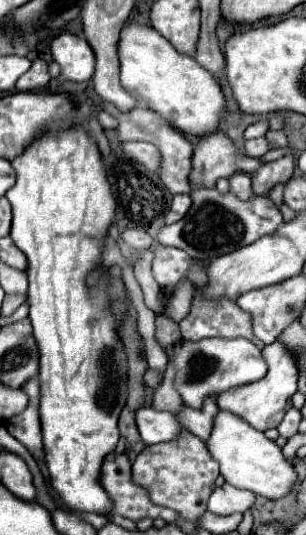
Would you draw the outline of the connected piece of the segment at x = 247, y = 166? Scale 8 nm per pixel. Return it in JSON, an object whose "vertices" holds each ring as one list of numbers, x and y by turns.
{"vertices":[[218,130,206,138,200,138,194,156,192,156,192,172,190,172,190,184,194,188,214,188,216,180,220,178,228,178,234,172,242,170,242,172,256,172,262,166,262,160,256,162,254,158,244,158,240,156,238,148,232,144,232,140,224,134,224,130]]}

